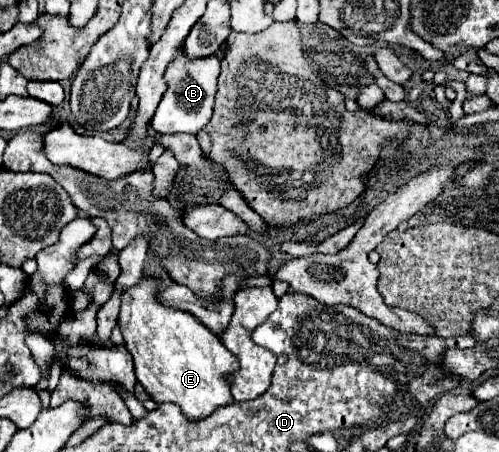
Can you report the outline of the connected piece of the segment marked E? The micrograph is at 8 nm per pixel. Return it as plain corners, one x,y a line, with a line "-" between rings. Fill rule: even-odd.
142,276
136,286
122,292
118,326
122,330
126,348
134,356
136,378
146,388
146,392
156,402
178,404
190,420
200,420
200,418
208,416
212,410
216,410
218,406
226,406
234,400
230,394
230,386
224,380
224,374
232,374
240,368
238,358
228,348
224,348
222,342
218,340
218,336
214,332
210,332
194,314
162,304
160,296
158,296
158,284
160,284
158,278

